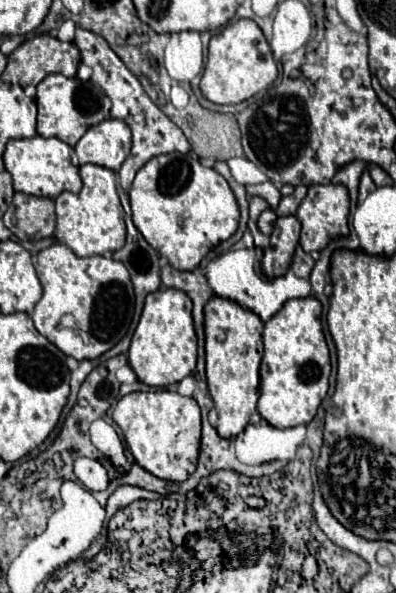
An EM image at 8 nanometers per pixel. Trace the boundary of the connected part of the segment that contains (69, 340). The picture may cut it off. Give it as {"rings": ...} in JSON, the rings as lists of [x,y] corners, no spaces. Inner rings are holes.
{"rings":[[[53,244],[37,254],[35,270],[43,286],[43,296],[35,304],[31,318],[35,328],[63,354],[75,360],[93,360],[111,350],[125,336],[133,318],[135,294],[123,262],[99,255],[79,258],[69,246]],[[65,314],[71,314],[77,320],[77,328],[89,334],[89,344],[85,344],[79,334],[57,328],[57,322]]]}

